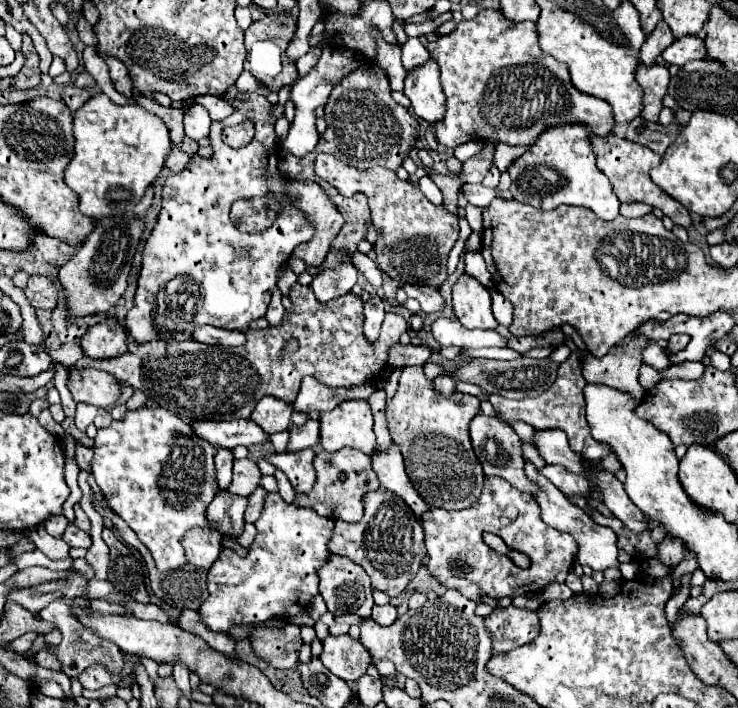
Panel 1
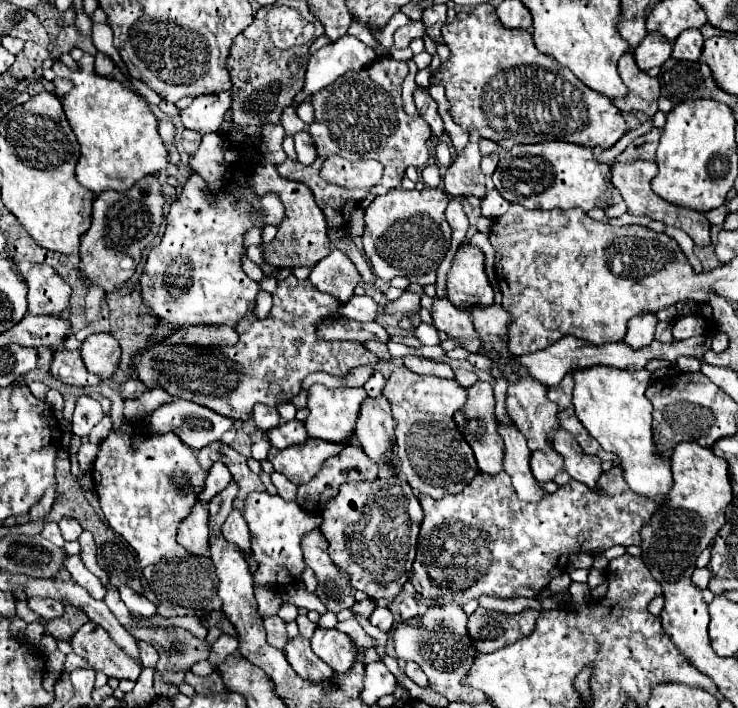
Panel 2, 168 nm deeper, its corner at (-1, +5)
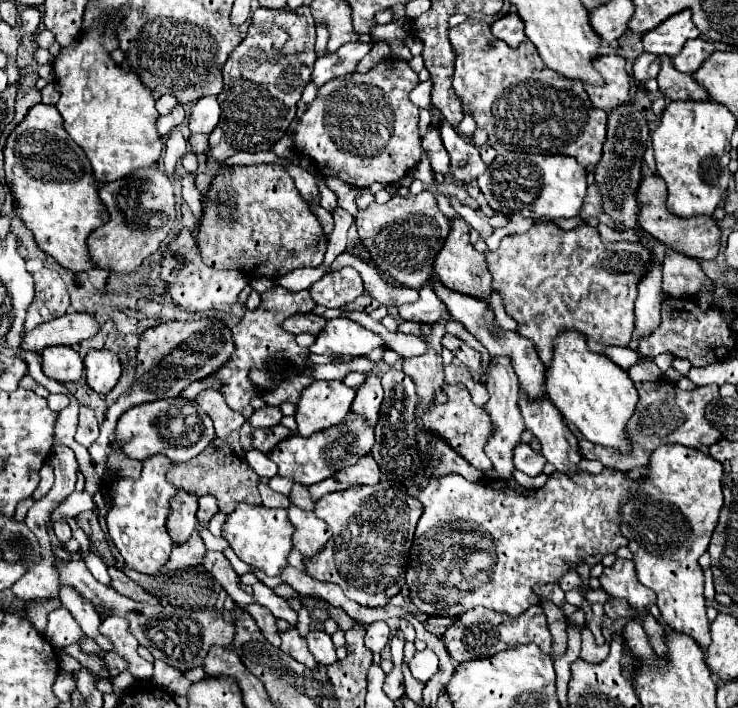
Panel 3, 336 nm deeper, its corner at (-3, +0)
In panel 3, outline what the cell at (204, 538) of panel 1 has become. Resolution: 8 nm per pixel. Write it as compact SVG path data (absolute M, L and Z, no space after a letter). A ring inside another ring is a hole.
M177 490L177 494L171 498L171 512L167 516L167 532L175 544L183 544L189 540L193 530L197 528L195 518L195 506L197 506L197 494L187 490Z

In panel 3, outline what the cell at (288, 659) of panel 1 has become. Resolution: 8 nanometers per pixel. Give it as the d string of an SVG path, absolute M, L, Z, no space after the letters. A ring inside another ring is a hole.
M257 602L245 606L243 610L247 610L247 612L255 618L255 622L257 622L259 630L263 632L263 636L265 636L275 648L279 648L281 638L279 638L279 630L277 630L277 624L275 624L275 616L273 616L265 606L261 606L261 604L257 604Z

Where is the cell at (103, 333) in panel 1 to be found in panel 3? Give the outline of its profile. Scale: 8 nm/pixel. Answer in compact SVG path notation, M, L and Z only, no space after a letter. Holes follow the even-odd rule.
M91 350L85 356L85 378L97 394L109 394L121 376L121 362L109 350Z

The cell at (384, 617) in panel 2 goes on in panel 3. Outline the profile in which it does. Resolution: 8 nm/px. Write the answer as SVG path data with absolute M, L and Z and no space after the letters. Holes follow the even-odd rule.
M373 622L371 626L367 626L367 634L365 634L365 646L373 652L379 654L389 640L389 626L385 622Z

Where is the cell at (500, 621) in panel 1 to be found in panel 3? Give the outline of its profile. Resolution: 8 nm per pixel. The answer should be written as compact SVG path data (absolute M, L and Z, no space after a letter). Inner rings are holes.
M539 604L525 610L519 618L507 618L507 614L495 614L493 610L473 608L473 610L465 612L463 616L459 616L455 620L455 624L449 626L447 632L445 632L445 646L447 646L447 652L451 654L451 658L455 662L467 662L467 660L475 660L475 658L489 658L497 652L509 650L509 648L519 646L519 644L529 644L529 642L537 644L543 654L553 652L551 650L553 638L549 634L547 618L545 618L543 608Z

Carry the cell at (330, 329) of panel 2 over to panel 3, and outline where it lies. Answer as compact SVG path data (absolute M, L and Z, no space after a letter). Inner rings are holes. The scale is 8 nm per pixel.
M295 314L295 316L289 316L285 322L283 322L285 330L291 332L291 334L301 334L301 332L309 332L309 334L319 334L325 326L325 318L321 316L315 316L315 314Z

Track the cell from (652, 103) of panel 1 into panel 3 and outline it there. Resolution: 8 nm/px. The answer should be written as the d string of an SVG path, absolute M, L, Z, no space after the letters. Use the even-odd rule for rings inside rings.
M599 56L595 58L593 66L603 78L603 86L585 86L585 92L589 94L589 100L595 108L611 110L611 106L619 106L627 102L631 94L631 76L625 70L625 58L621 56Z

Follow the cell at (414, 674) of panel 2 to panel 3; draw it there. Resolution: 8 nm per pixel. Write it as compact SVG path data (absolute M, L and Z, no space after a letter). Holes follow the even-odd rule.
M427 648L423 652L415 652L415 656L409 660L409 668L413 678L417 678L419 682L429 682L429 678L439 670L439 660L435 652Z

